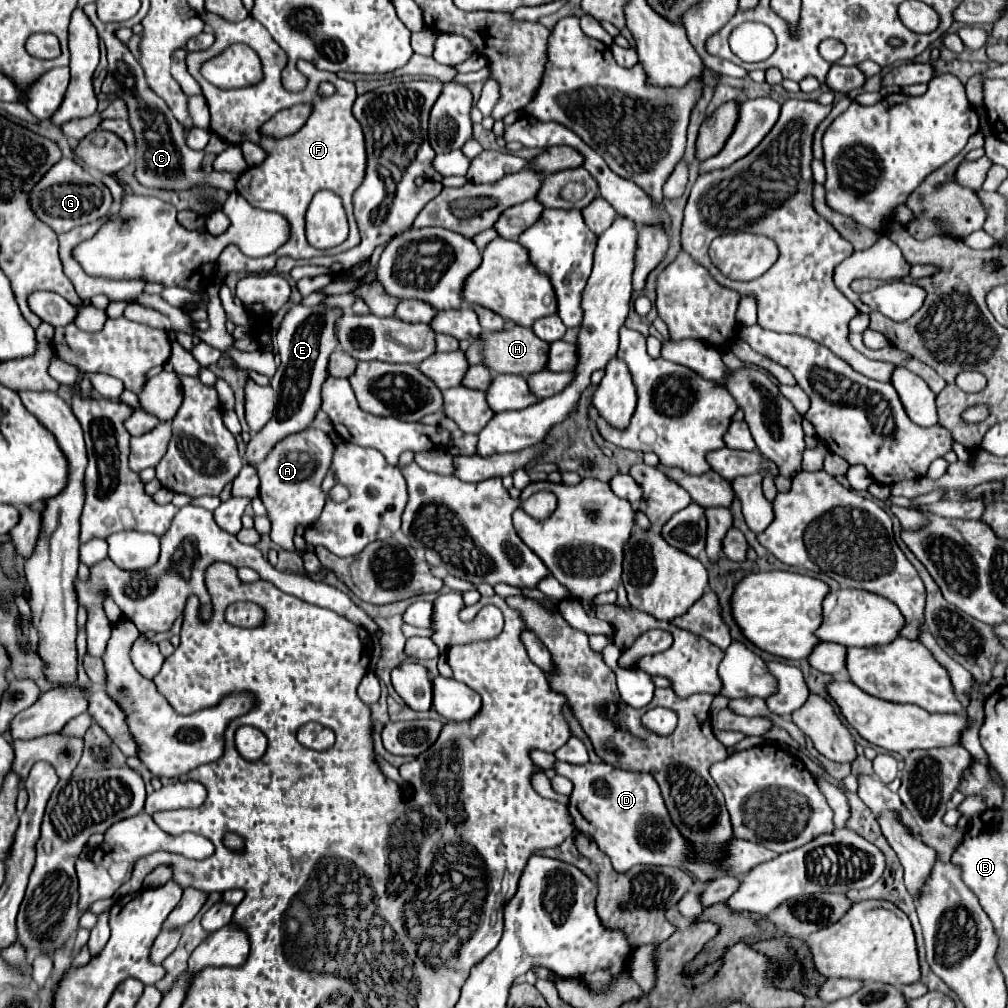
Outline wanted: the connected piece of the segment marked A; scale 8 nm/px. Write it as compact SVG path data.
M309 427L277 443L275 449L267 455L267 459L257 465L261 479L259 497L269 511L269 519L273 525L271 539L281 549L297 551L293 543L295 527L297 525L307 527L315 523L315 519L319 519L325 505L325 493L321 493L321 481L325 479L331 467L333 453L335 453L335 443L331 441L331 437L319 429Z

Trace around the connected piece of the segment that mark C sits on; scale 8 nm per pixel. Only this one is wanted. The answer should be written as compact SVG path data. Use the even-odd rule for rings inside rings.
M89 3L83 9L85 9L87 17L91 19L91 23L97 27L99 37L107 45L109 69L107 69L107 77L103 81L103 91L119 93L119 97L129 107L129 123L133 127L135 139L137 139L135 177L139 179L139 183L145 187L157 187L157 189L189 189L193 185L205 183L205 185L213 185L213 187L223 187L225 191L235 191L237 175L225 171L213 171L213 173L201 171L201 159L203 159L201 153L187 147L183 125L173 117L173 113L165 101L155 101L155 95L147 89L147 81L145 81L139 61L131 55L129 47L115 37L115 31L119 27L133 27L135 23L141 21L141 15L137 13L135 17L127 19L125 23L103 23L97 17L95 3Z

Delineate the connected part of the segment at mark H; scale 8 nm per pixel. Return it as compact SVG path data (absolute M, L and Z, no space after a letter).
M515 325L499 333L481 333L485 339L485 363L493 373L539 373L547 365L547 343L531 329Z

